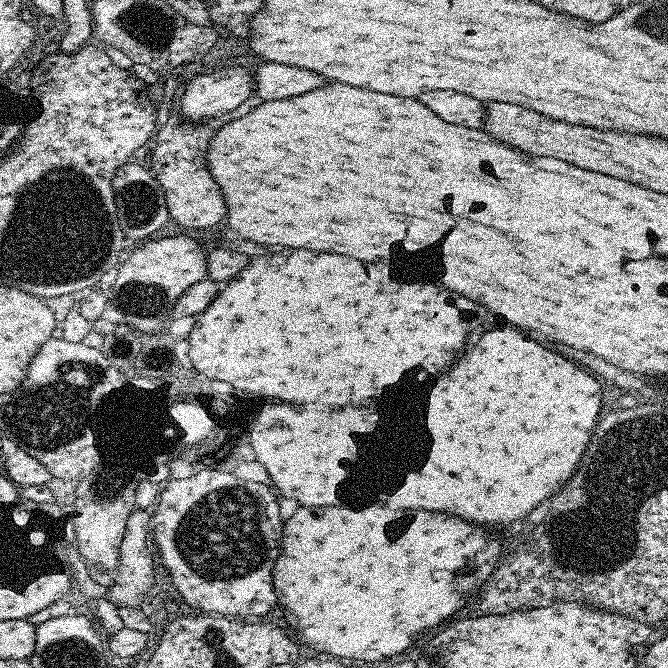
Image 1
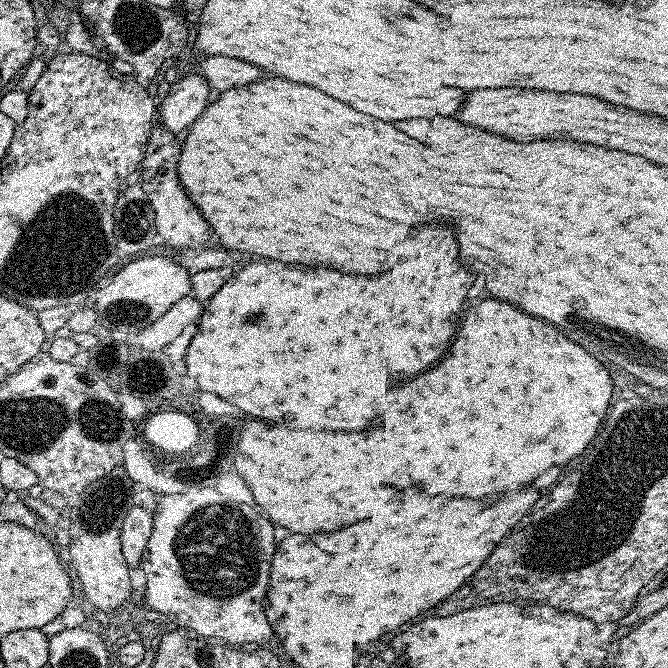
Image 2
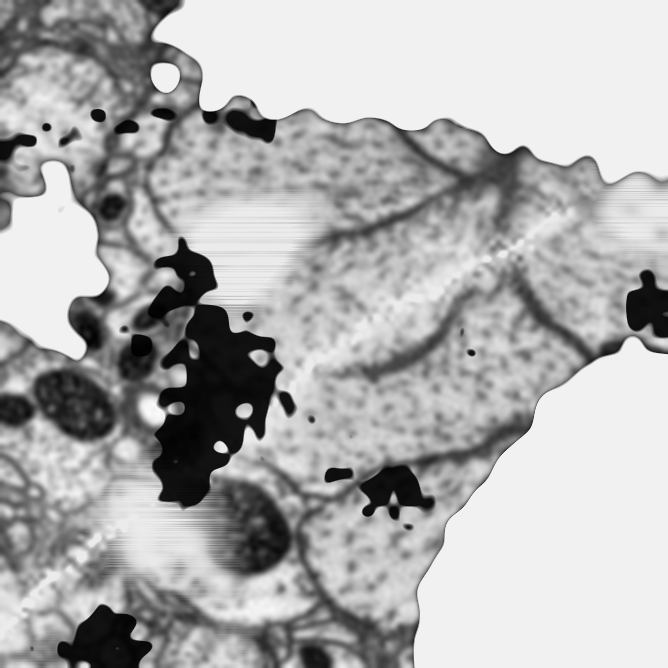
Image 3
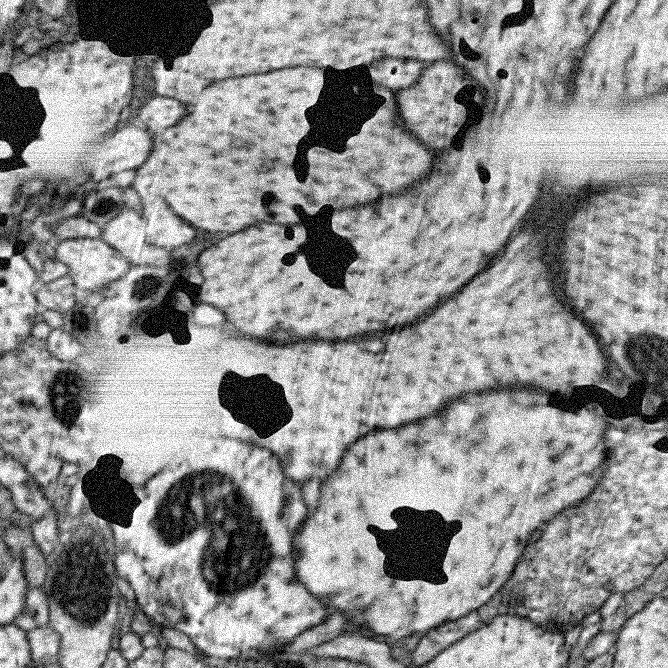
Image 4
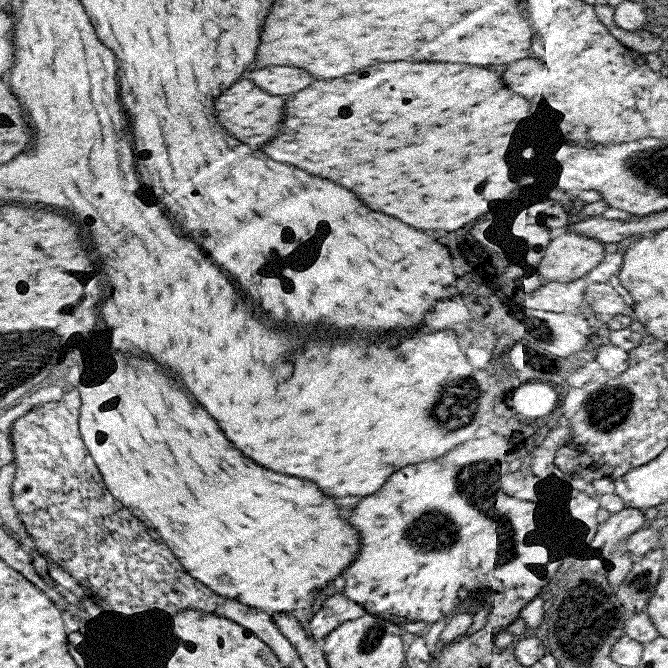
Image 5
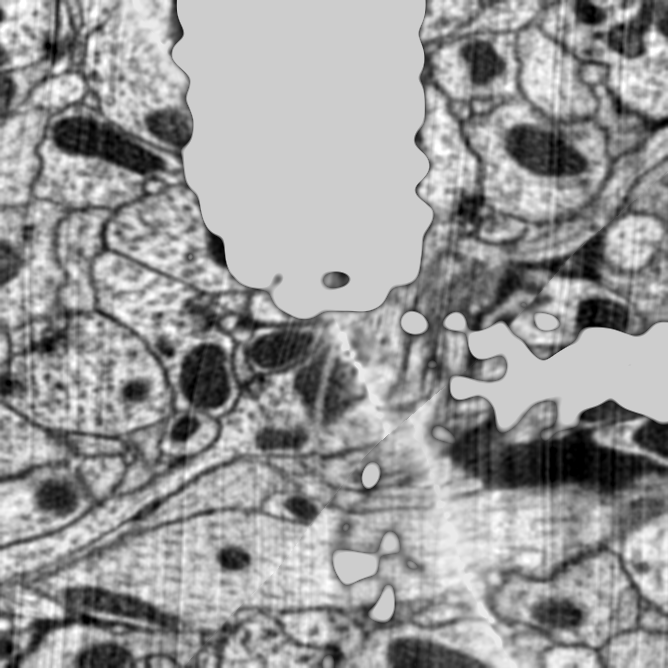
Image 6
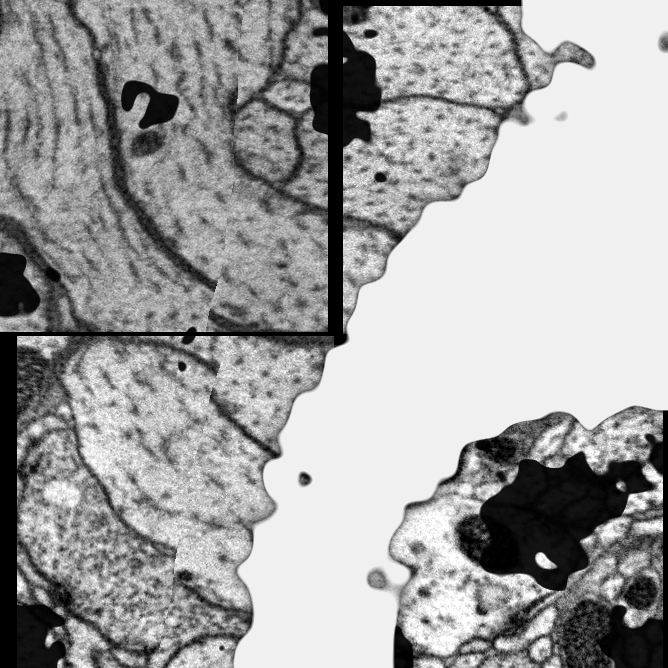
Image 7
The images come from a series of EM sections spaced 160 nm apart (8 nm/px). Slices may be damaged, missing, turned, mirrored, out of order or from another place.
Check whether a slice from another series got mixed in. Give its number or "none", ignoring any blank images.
6

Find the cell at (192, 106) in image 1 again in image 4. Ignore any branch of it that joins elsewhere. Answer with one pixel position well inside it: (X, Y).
(125, 148)

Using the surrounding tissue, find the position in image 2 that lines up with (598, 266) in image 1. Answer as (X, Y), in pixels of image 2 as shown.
(571, 235)

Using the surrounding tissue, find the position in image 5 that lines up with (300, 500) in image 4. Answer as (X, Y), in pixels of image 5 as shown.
(366, 504)

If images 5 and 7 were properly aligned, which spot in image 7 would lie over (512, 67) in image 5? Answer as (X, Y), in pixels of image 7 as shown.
(499, 109)

